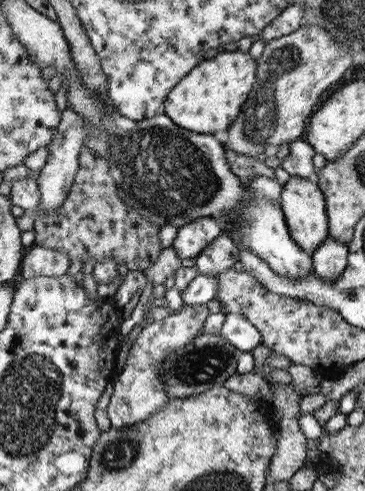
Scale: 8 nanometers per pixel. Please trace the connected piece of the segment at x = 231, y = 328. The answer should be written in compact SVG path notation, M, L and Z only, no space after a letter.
M227 314L219 332L234 348L250 352L262 344L262 336L257 328L241 314Z

